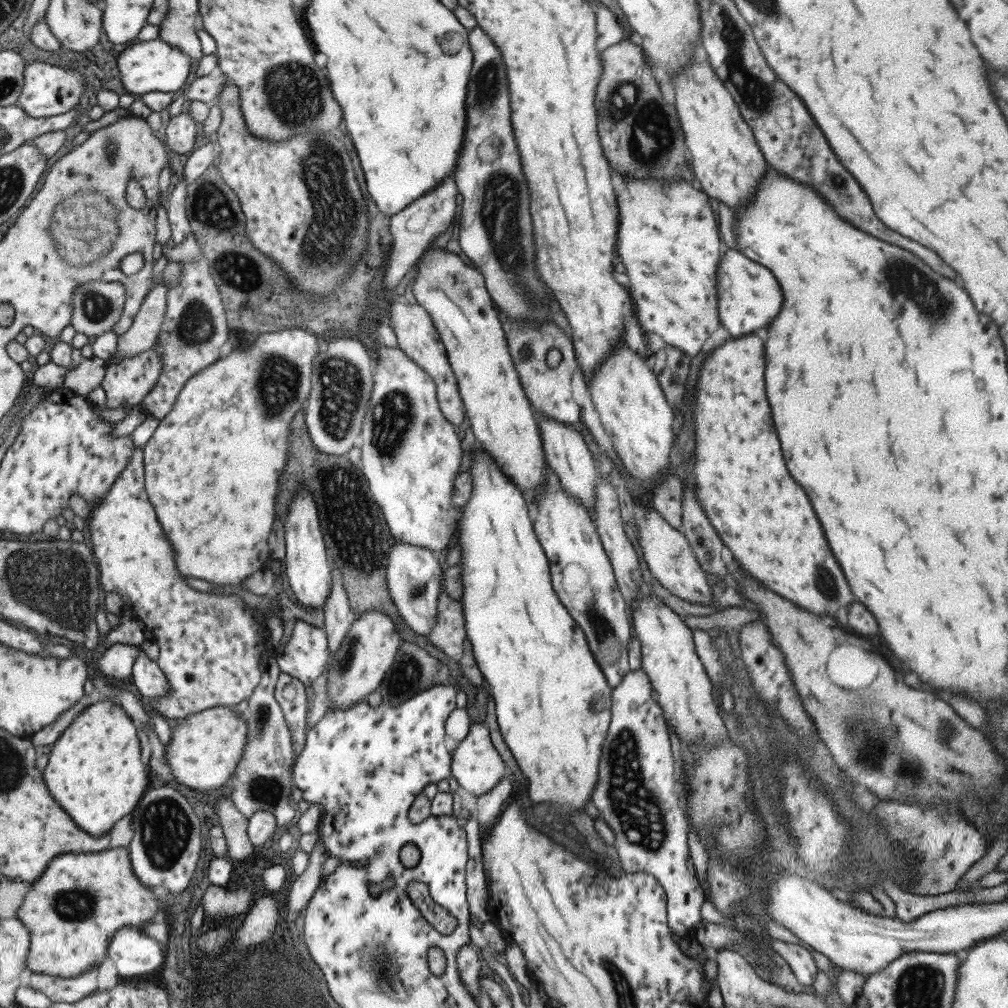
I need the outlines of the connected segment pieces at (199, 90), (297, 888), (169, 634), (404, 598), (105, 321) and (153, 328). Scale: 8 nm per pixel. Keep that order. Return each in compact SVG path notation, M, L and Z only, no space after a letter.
M218 66L210 74L204 77L198 77L185 93L170 104L169 118L172 119L182 113L182 106L186 100L201 100L208 104L215 102L218 93L226 83L232 83L232 80Z
M319 837L315 847L310 853L310 862L304 874L299 875L298 879L290 886L290 893L284 904L284 914L288 918L294 918L301 910L306 908L312 898L316 887L320 884L324 874L322 872L323 862L330 857Z
M138 447L121 473L118 473L105 499L91 506L85 533L97 563L103 593L116 592L122 596L122 602L131 603L135 610L132 616L137 616L141 621L144 636L158 644L160 654L156 665L166 676L170 689L167 694L150 699L153 709L160 716L177 723L209 708L233 707L252 696L261 682L265 667L265 661L260 662L260 656L268 649L263 632L265 619L261 617L256 620L238 594L220 596L197 591L182 580L174 564L174 550L156 522L156 512L147 495L145 483L143 450Z
M392 540L386 565L388 592L404 622L420 635L428 634L434 626L444 568L442 558L430 549Z
M102 281L80 283L71 294L72 320L76 332L100 336L118 323L126 300L123 284Z
M160 282L149 290L149 293L145 296L143 304L134 318L134 322L130 325L130 328L118 337L118 350L113 358L118 356L136 356L150 350L157 342L158 333L160 332L162 324L164 324L164 318L166 318L167 306L167 287Z

